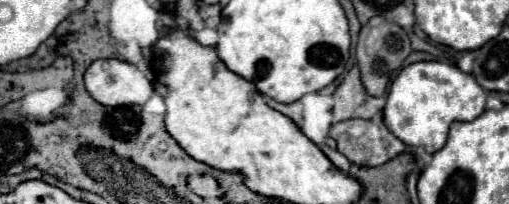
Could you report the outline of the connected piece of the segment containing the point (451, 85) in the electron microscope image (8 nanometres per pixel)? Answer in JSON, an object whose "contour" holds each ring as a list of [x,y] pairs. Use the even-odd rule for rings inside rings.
{"contour":[[[415,62],[405,66],[393,80],[383,110],[385,126],[409,148],[425,148],[429,154],[441,150],[447,142],[449,126],[455,120],[475,120],[485,112],[487,92],[471,74],[445,62]]]}

